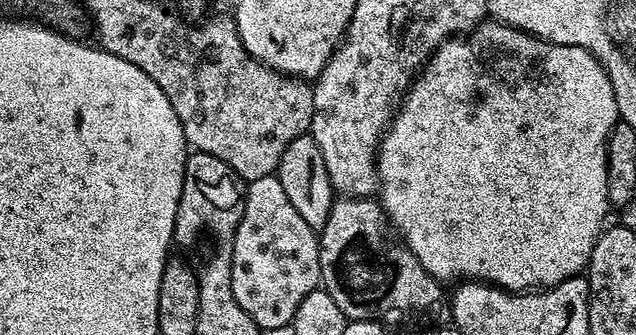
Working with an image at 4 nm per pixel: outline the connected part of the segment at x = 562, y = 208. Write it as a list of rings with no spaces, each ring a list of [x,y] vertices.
[[[485,19],[467,35],[449,37],[432,52],[424,62],[418,76],[403,94],[394,116],[388,123],[380,148],[376,150],[376,180],[380,208],[389,226],[400,232],[407,252],[413,253],[431,277],[441,283],[464,283],[478,281],[510,293],[523,293],[550,289],[567,277],[581,276],[592,258],[594,243],[605,228],[604,216],[610,212],[606,191],[606,167],[608,166],[608,136],[617,121],[618,103],[614,103],[614,87],[606,71],[582,47],[555,45],[526,33],[503,25],[501,21]]]

